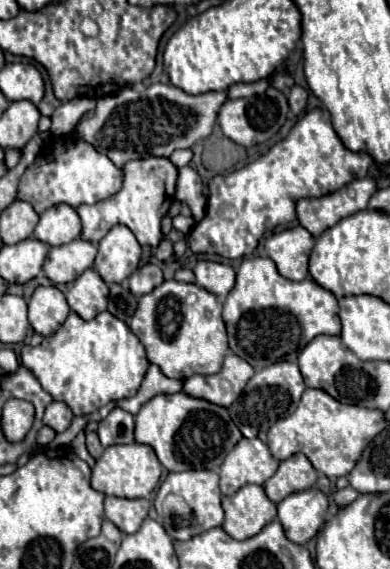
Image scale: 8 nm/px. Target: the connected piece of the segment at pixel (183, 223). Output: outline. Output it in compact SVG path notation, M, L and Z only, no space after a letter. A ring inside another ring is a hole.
M178 215L172 220L173 228L182 232L183 234L188 234L190 229L196 224L196 221L192 216L186 217L183 215Z

